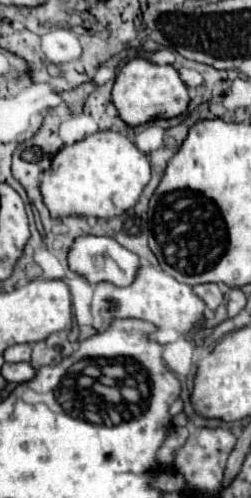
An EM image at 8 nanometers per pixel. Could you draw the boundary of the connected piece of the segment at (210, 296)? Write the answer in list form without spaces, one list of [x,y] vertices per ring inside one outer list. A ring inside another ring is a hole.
[[[197,284],[191,290],[207,304],[209,310],[217,310],[217,306],[223,302],[223,292],[217,284]]]

